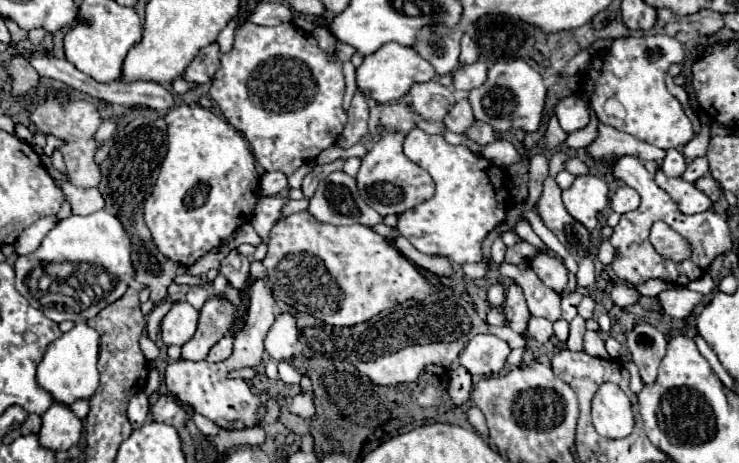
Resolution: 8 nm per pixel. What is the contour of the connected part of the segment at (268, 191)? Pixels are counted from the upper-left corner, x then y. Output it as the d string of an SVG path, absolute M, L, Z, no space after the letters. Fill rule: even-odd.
M262 173L260 177L260 185L262 185L262 195L278 195L280 191L288 189L288 177L284 173Z

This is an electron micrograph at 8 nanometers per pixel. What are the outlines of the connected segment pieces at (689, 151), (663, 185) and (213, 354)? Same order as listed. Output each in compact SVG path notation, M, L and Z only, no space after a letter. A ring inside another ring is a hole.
M704 125L702 127L702 131L682 149L682 153L686 155L686 157L702 157L702 155L706 155L706 149L708 149L708 141L710 141L710 133L708 133L708 125Z
M658 171L654 179L656 185L672 197L672 201L678 205L678 211L684 215L702 213L712 205L702 191L696 191L694 183L686 183L684 179L668 179L662 171Z
M226 335L226 337L222 337L222 339L210 349L206 361L216 361L216 363L218 363L218 361L228 359L230 355L232 355L232 337Z

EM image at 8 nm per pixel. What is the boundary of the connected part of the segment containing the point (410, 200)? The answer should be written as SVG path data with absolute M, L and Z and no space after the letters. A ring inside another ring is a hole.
M400 131L382 135L376 141L376 145L362 157L362 165L356 175L360 195L380 215L390 215L390 213L400 215L406 209L412 209L434 195L432 177L402 153L402 141L404 141L404 133Z

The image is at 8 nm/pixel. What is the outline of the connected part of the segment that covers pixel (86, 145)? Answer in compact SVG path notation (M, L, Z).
M46 99L40 105L32 107L30 119L34 121L34 125L46 133L46 135L54 135L66 141L66 145L60 147L64 161L66 161L66 169L68 169L68 177L76 187L96 187L100 183L100 167L94 163L94 153L98 149L96 141L94 141L94 133L100 127L102 119L100 113L96 109L96 105L88 103L88 101L68 101L62 103L62 99Z

